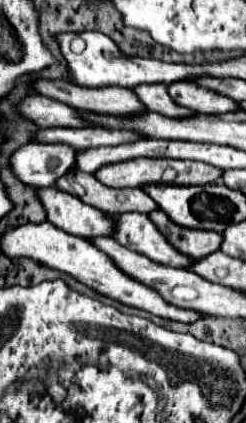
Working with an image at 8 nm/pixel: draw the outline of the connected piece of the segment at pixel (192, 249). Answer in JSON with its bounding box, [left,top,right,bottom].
[148,209,222,259]

